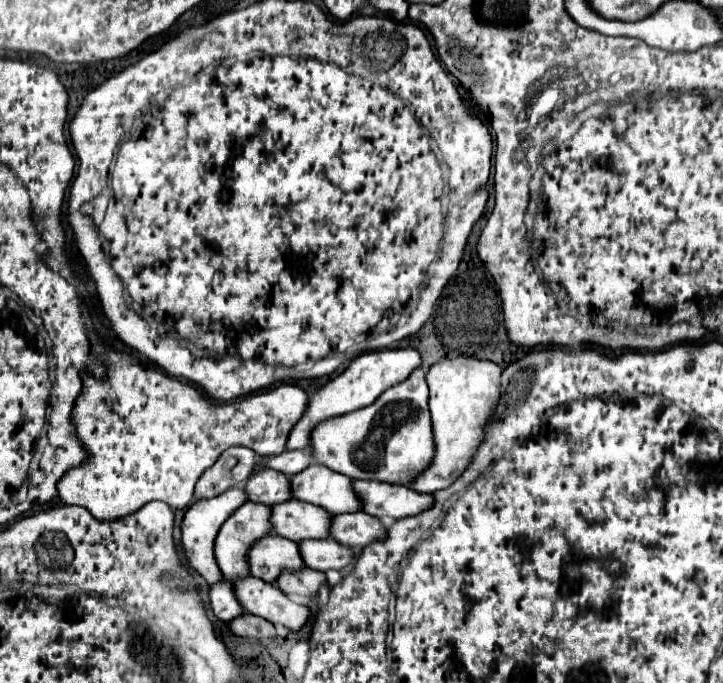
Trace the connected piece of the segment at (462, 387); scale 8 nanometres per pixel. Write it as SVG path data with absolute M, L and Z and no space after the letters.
M458 356L454 360L440 360L430 366L426 382L430 388L430 416L434 434L434 456L428 468L408 484L416 492L434 492L450 486L472 460L482 440L482 428L500 396L502 368L490 360Z

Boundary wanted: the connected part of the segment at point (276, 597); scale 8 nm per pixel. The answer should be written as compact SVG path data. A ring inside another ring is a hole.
M246 576L230 580L230 584L246 612L262 616L272 624L282 624L290 630L300 630L310 616L310 610L306 606L288 600L288 596L284 596L270 582Z

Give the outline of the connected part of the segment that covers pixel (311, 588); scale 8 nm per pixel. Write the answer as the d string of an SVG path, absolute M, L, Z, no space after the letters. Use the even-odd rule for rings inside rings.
M300 568L300 570L286 570L276 578L276 586L284 594L300 594L300 596L314 596L324 582L324 574L312 568Z

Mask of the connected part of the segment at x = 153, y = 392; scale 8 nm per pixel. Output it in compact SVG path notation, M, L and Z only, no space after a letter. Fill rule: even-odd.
M90 334L90 338L92 352L102 356L108 364L108 380L98 382L92 376L84 376L84 392L76 402L72 420L76 420L80 442L88 448L88 462L78 470L68 472L68 476L60 480L58 496L66 504L88 508L98 520L116 520L128 516L152 500L162 500L174 510L190 506L194 500L192 494L196 480L230 446L246 446L260 456L276 456L284 452L288 432L292 430L292 424L300 420L308 402L308 396L302 388L294 384L280 384L268 392L214 406L194 386L180 382L162 370L144 370L142 364L130 354L108 350L96 338L96 334ZM114 400L120 404L118 412L112 412Z

